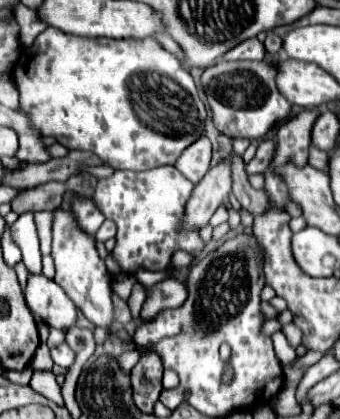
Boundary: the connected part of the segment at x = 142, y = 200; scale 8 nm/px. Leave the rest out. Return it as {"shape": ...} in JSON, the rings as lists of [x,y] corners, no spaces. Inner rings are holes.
{"shape":[[[172,165],[156,167],[152,171],[114,171],[106,179],[98,179],[92,201],[106,219],[112,219],[118,227],[114,255],[124,273],[134,273],[138,267],[160,271],[170,265],[170,257],[178,249],[190,251],[194,257],[204,248],[199,231],[180,231],[180,219],[184,205],[194,185],[178,173]]]}

